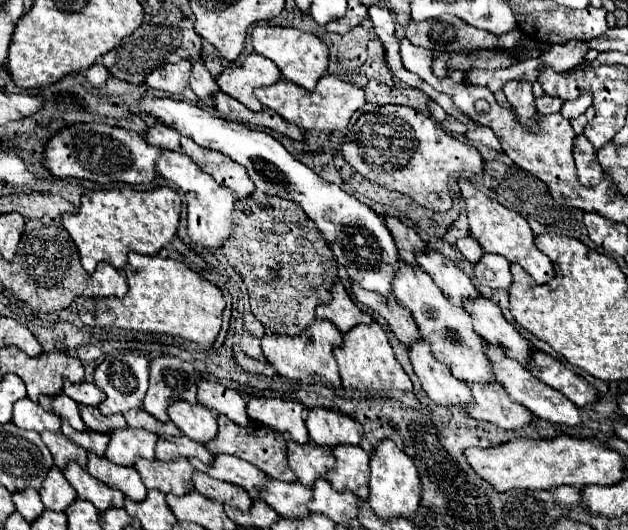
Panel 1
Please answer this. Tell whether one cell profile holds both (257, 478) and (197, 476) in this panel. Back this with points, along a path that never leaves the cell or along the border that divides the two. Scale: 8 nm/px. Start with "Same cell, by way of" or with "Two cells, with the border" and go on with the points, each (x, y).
Two cells, with the border (194, 470), (203, 471), (214, 479), (244, 487), (253, 500)

